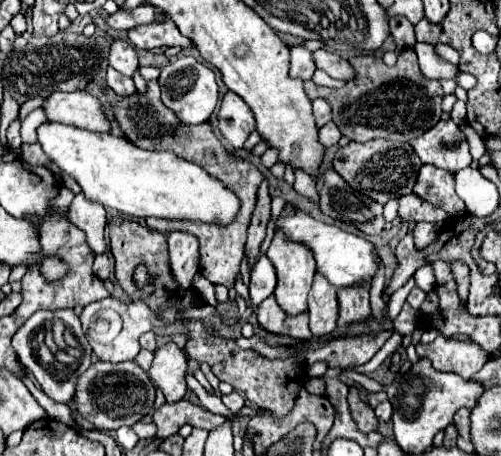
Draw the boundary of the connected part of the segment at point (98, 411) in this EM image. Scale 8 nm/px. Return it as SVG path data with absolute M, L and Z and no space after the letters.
M97 361L79 377L73 403L77 411L97 429L115 431L123 425L135 425L137 421L141 421L141 417L153 411L155 385L135 361L123 361L123 363Z

